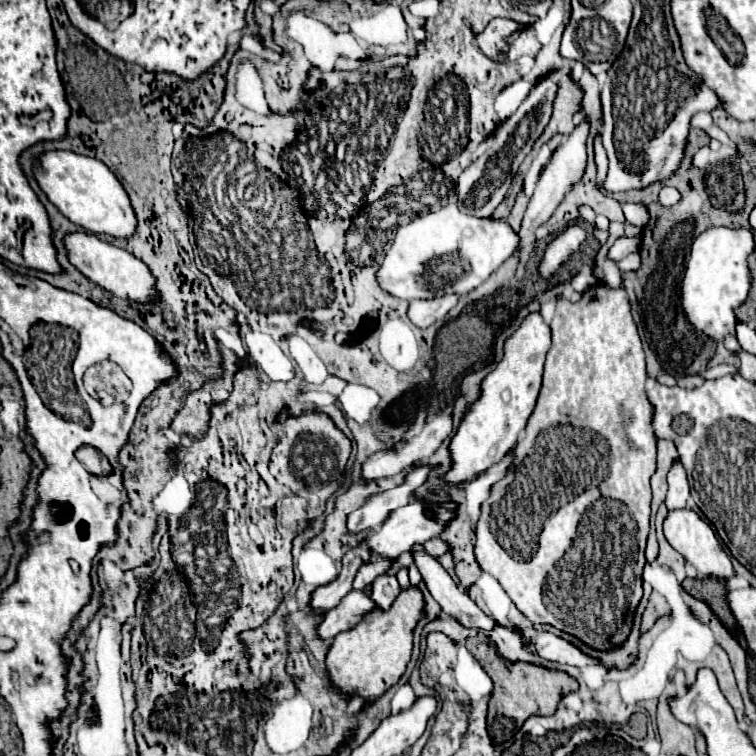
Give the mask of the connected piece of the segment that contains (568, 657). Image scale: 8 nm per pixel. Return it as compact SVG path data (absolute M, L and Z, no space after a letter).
M544 632L540 636L526 638L526 642L528 642L528 646L534 652L538 652L544 660L550 660L550 662L572 664L572 666L578 666L578 668L600 664L598 658L592 658L592 656L584 654L578 646L574 646L566 638L556 636L556 634L550 634L550 632Z

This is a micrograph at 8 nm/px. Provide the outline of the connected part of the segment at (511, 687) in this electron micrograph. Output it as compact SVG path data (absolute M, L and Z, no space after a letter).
M474 636L466 638L466 648L476 656L476 660L480 660L484 664L482 668L488 672L488 676L494 682L494 692L492 692L492 698L488 704L488 732L498 742L512 738L512 734L522 726L522 720L526 720L526 716L554 714L562 694L578 690L578 682L570 674L566 674L562 670L550 670L550 668L532 664L532 662L506 664L506 660L496 652L496 648L492 644L480 642Z

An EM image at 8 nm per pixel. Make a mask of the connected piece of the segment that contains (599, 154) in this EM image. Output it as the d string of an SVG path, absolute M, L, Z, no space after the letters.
M600 134L594 136L594 160L596 160L596 166L598 166L598 172L604 170L606 174L606 168L608 168L608 158L606 158L606 150L602 146L602 138Z

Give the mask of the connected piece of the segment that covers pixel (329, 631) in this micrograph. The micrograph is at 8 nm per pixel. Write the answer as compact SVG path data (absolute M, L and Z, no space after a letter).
M352 590L336 608L324 614L320 624L316 626L316 634L320 640L324 640L324 644L330 644L330 640L338 632L352 628L354 624L358 624L358 620L362 620L362 616L366 616L366 612L372 610L374 610L374 602L364 592Z

